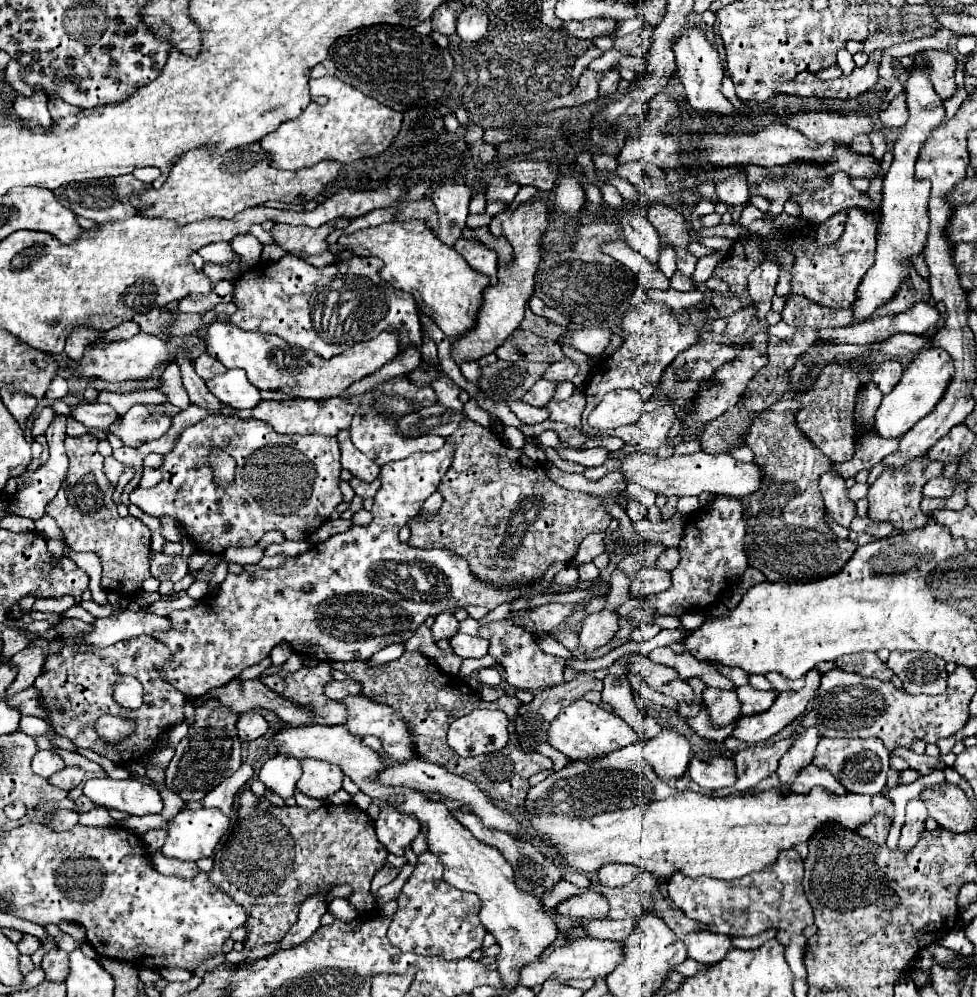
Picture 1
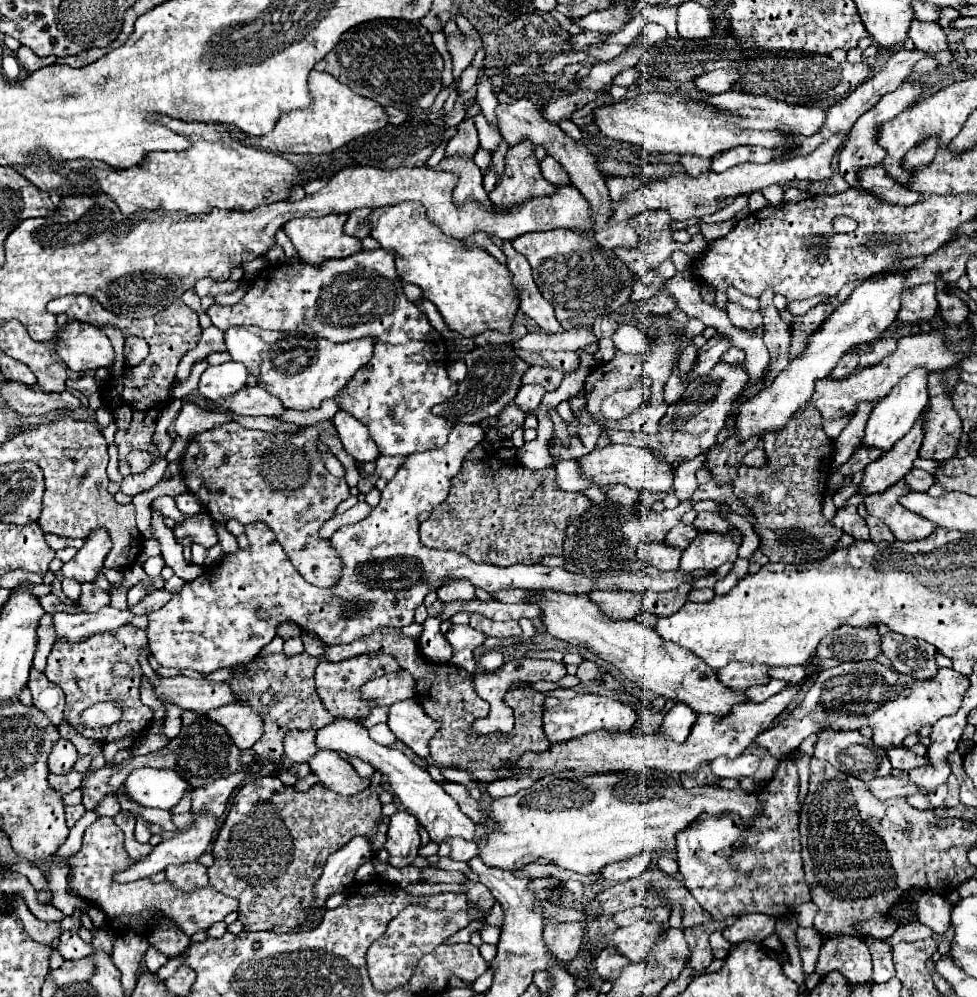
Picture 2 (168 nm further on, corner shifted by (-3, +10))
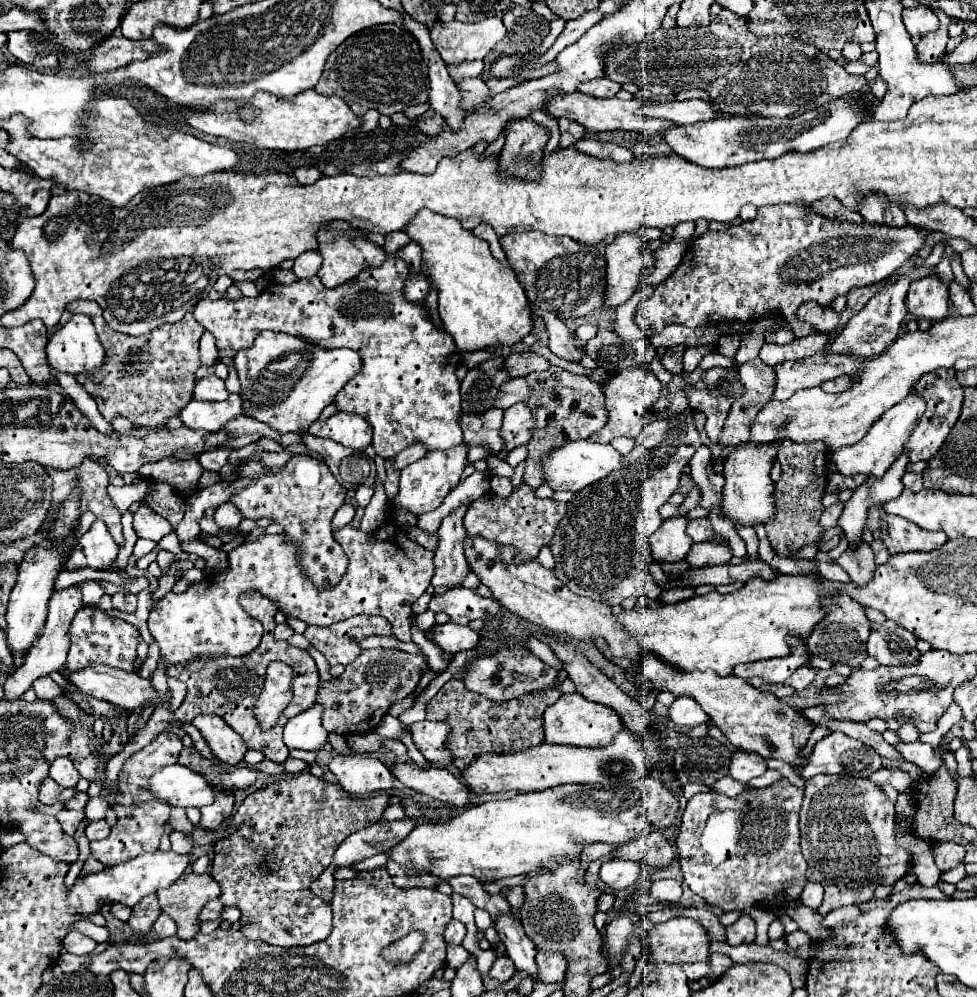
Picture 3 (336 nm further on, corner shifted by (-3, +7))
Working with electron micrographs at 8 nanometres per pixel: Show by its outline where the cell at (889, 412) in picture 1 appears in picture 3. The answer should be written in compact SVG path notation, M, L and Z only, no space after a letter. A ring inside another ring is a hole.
M909 393L901 403L893 405L887 413L883 413L881 419L869 429L869 433L861 441L857 441L857 445L847 445L833 453L833 463L837 471L843 475L867 473L883 477L883 473L893 465L893 461L903 453L905 441L909 439L909 433L913 433L913 429L917 427L921 413L925 413L925 399L917 393Z

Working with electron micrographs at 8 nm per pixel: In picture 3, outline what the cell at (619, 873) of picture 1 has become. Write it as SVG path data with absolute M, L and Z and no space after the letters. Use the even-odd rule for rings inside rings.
M607 861L599 871L601 879L615 891L629 889L641 877L641 863L637 861Z

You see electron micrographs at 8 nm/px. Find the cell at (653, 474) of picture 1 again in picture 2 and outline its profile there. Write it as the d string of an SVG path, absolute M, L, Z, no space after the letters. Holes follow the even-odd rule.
M609 444L605 448L595 448L577 462L579 472L583 478L587 478L595 486L605 484L623 484L627 488L633 488L637 492L649 490L649 492L667 492L673 486L673 472L675 468L669 466L669 462L661 462L651 450L637 448L637 446L625 446L625 444Z

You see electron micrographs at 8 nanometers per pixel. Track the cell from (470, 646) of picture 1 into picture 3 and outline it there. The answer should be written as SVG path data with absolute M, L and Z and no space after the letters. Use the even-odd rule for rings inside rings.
M449 621L445 625L435 625L433 631L435 631L433 641L451 655L465 649L475 649L479 643L479 633L475 633L467 625L457 625Z

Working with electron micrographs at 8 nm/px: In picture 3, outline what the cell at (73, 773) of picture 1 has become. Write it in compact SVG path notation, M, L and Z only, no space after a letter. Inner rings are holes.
M47 777L41 787L39 787L39 801L45 805L53 805L53 803L65 803L69 799L73 799L77 793L77 789L65 789L61 785L57 785L51 777Z

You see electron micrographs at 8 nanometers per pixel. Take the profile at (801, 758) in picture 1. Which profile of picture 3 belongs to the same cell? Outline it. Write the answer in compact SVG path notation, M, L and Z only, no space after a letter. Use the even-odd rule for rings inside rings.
M781 779L763 789L745 789L739 797L731 799L721 793L695 795L681 817L679 835L675 841L679 865L687 887L703 897L709 905L727 911L743 911L749 907L779 907L799 901L807 879L807 863L799 847L799 807L803 789Z

